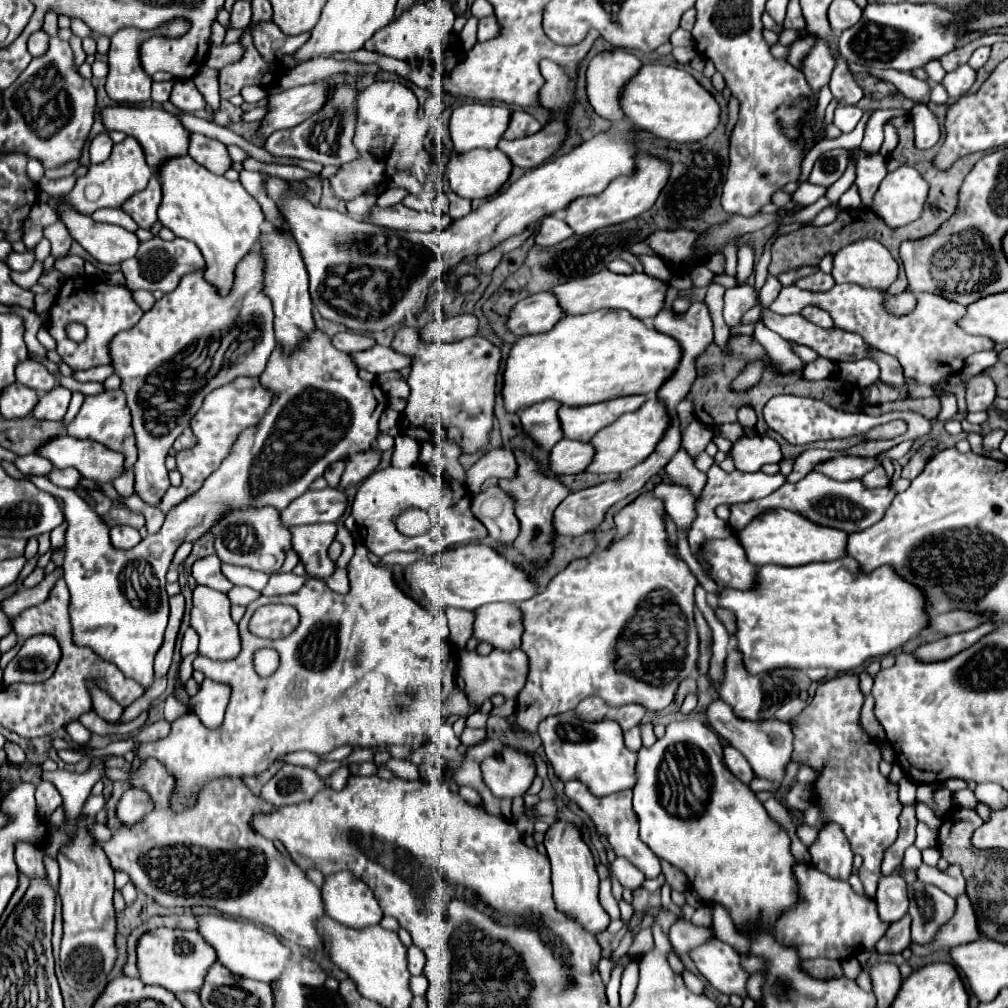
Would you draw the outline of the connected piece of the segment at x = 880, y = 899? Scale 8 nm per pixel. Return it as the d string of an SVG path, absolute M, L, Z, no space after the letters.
M898 873L880 877L874 901L878 905L878 913L882 921L894 923L902 919L908 913L908 895L906 895L904 879Z

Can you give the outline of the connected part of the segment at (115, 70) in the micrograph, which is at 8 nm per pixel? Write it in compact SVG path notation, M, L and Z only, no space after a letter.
M122 29L112 37L108 51L108 81L106 93L116 103L144 103L150 99L152 79L144 73L138 59L140 41L148 37L146 31Z

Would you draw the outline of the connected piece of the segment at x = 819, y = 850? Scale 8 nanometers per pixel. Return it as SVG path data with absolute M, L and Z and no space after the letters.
M834 823L822 825L818 831L818 841L810 847L810 855L812 863L820 867L820 871L832 875L834 879L848 881L852 873L854 853L840 827L836 827Z

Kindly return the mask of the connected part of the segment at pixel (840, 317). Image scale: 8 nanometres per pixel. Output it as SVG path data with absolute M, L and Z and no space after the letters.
M856 283L834 285L834 289L826 293L810 293L798 287L784 287L770 305L770 309L780 315L792 315L804 309L806 305L822 307L824 311L830 313L838 329L858 333L868 345L894 355L902 363L904 375L914 377L920 385L934 385L942 377L958 373L964 367L968 355L992 349L994 343L990 339L972 337L956 325L956 319L960 319L966 311L964 305L948 301L934 293L914 293L914 295L916 307L906 315L894 315L884 307L884 291L880 289L866 289Z

